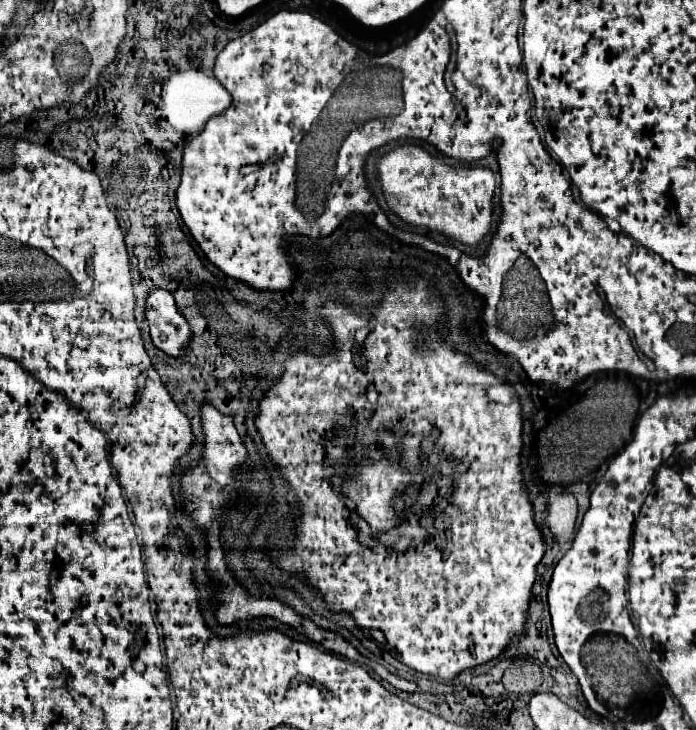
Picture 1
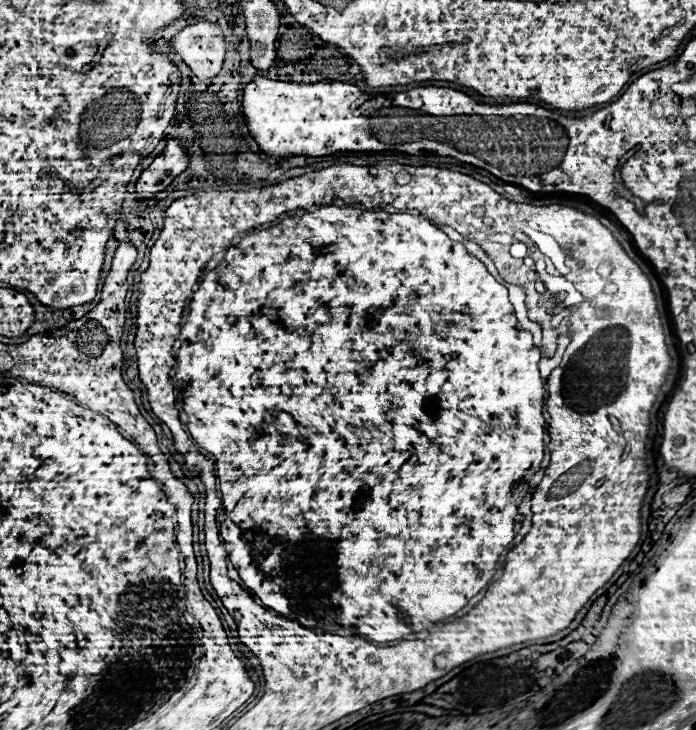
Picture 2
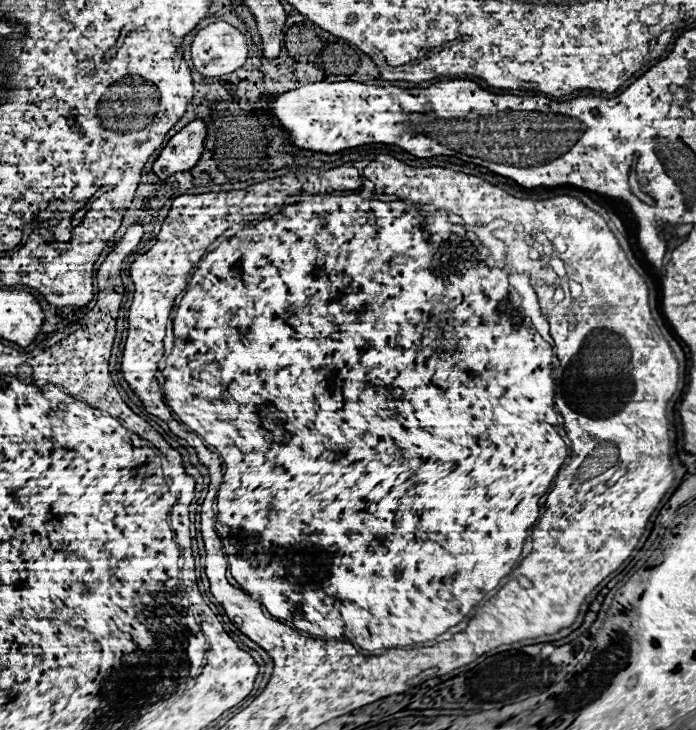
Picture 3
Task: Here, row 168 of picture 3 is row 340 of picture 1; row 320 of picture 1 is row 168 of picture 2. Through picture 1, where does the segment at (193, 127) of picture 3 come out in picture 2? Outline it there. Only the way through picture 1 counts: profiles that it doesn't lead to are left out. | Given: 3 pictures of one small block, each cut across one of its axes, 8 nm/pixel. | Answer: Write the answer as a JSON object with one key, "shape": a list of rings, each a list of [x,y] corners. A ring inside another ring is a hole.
{"shape":[[[168,140],[164,152],[154,158],[154,162],[142,172],[136,182],[136,194],[140,198],[152,198],[156,192],[166,190],[172,180],[188,168],[190,156],[180,140]]]}

